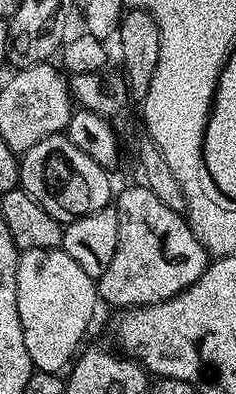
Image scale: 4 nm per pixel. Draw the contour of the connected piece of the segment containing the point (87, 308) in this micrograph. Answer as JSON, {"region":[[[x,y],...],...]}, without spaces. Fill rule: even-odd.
{"region":[[[63,249],[26,250],[17,259],[17,303],[19,324],[23,324],[23,344],[27,344],[27,356],[31,356],[34,371],[61,374],[74,361],[78,353],[77,345],[84,340],[89,330],[89,321],[99,307],[95,279],[87,276],[87,272],[83,272],[83,268],[79,268],[79,264],[75,264],[75,260],[71,260],[71,256],[67,256]]]}

